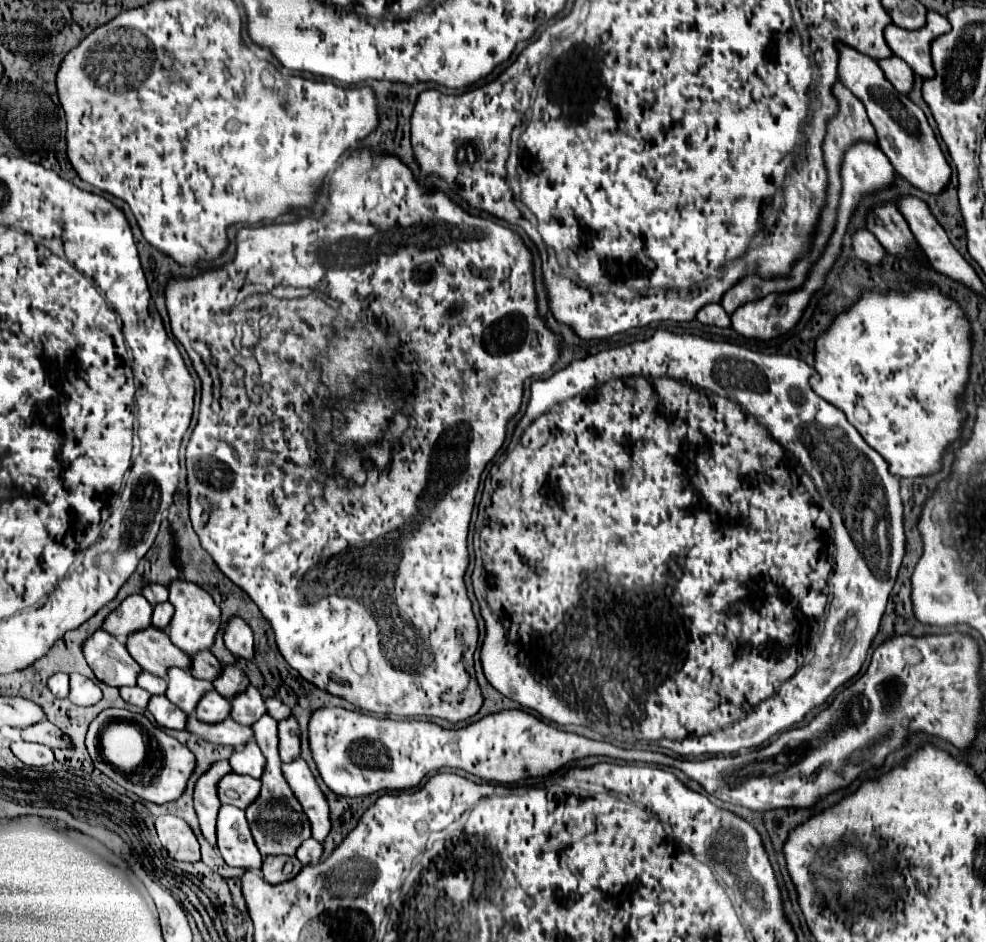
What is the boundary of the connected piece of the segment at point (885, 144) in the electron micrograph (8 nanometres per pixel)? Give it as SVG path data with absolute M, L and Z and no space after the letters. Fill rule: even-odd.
M847 45L839 47L839 79L845 87L849 87L853 91L853 95L857 95L867 113L869 119L877 131L877 139L879 139L879 147L881 151L889 157L891 165L895 167L895 171L907 179L913 187L929 193L929 195L939 195L947 189L949 181L951 181L951 167L939 147L937 135L933 131L933 127L929 125L925 113L903 93L899 93L883 75L879 63Z

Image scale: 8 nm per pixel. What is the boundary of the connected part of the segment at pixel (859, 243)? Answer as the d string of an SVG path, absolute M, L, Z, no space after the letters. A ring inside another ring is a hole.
M861 229L855 233L853 239L853 249L855 255L869 265L881 265L883 257L885 257L885 249L881 247L881 243L873 237L873 233L869 233L867 229Z

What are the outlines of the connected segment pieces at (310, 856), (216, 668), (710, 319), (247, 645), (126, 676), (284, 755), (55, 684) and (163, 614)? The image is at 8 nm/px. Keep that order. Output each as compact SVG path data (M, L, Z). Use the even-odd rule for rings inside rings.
M313 839L303 841L303 845L297 849L297 859L303 865L315 865L321 859L321 855L323 855L323 845Z
M201 651L193 657L193 667L189 669L189 673L197 679L213 681L221 669L223 669L223 665L219 663L219 659L211 651Z
M709 303L709 305L705 305L705 307L697 313L697 319L699 319L699 323L703 323L703 325L715 325L715 327L723 327L723 329L731 325L729 315L725 313L725 309L721 309L719 303Z
M233 617L233 619L229 621L227 633L225 633L225 645L227 645L227 649L229 649L233 655L253 661L253 655L255 655L253 631L251 631L251 627L249 627L243 619Z
M99 629L83 645L85 659L93 669L95 677L111 687L137 685L137 677L143 671L137 661L129 655L127 647L113 635Z
M293 717L279 721L279 755L283 763L289 763L301 755L299 723Z
M55 673L51 679L49 679L49 689L53 695L57 697L67 697L69 695L69 675L67 673Z
M161 603L153 611L153 625L159 629L169 629L169 621L173 617L173 605L171 603Z

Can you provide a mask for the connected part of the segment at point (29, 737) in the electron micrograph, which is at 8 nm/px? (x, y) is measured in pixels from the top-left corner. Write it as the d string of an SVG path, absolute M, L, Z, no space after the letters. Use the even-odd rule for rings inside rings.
M41 721L37 725L31 725L31 727L23 729L23 739L25 741L33 741L33 743L41 743L41 745L47 745L51 749L71 747L69 737L65 737L65 733L61 733L61 729L57 729L49 721Z

